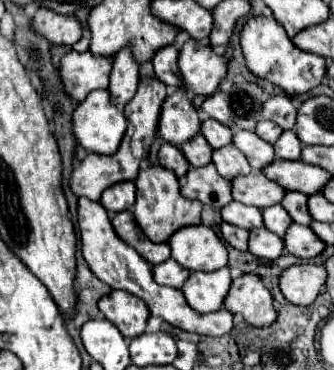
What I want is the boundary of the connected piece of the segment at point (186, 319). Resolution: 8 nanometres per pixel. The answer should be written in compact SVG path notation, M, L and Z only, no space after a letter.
M79 197L77 221L79 221L79 237L81 237L81 255L97 279L107 283L111 289L123 289L123 291L143 299L147 303L151 315L163 317L167 323L171 323L173 327L179 327L183 331L197 333L197 335L213 335L213 337L219 337L219 335L225 335L231 331L233 315L229 311L221 309L221 311L207 313L207 315L197 313L187 305L187 301L179 289L157 285L151 275L151 265L145 259L141 259L141 255L133 247L129 247L125 241L117 239L117 233L113 231L107 211L101 203Z

